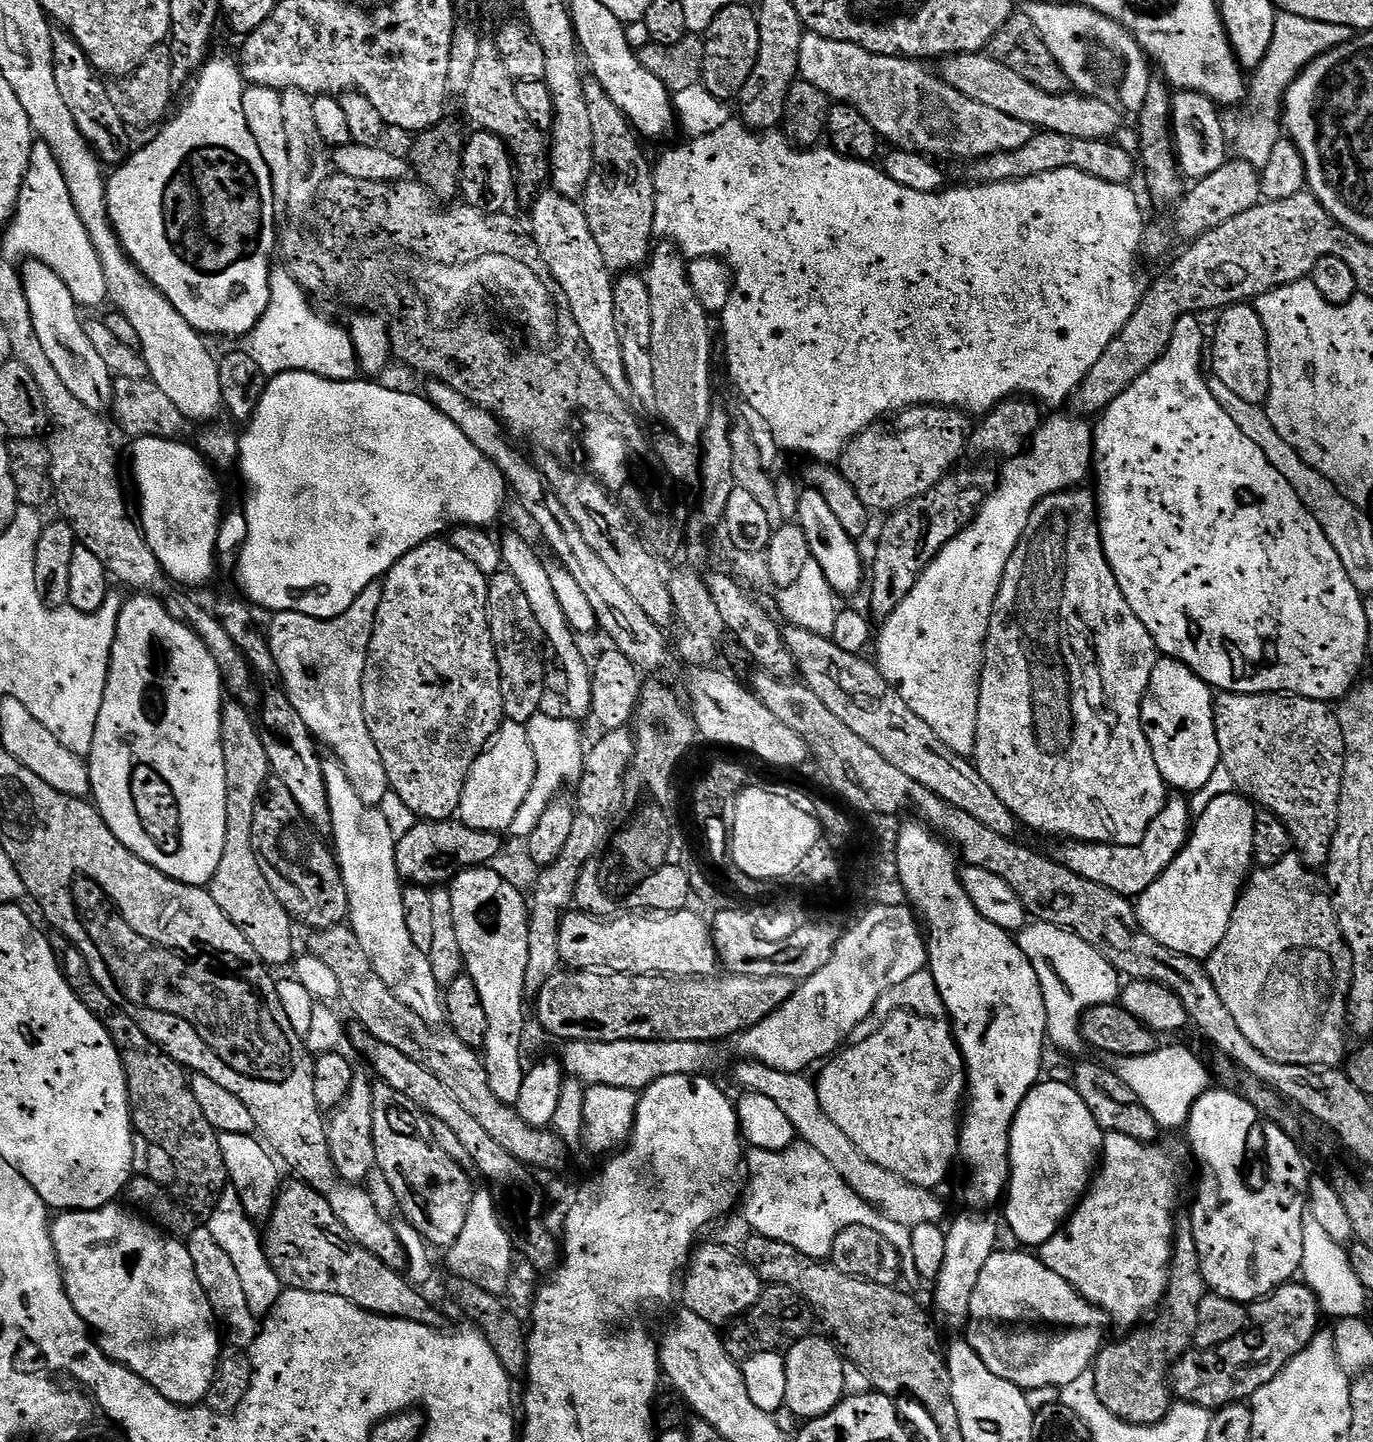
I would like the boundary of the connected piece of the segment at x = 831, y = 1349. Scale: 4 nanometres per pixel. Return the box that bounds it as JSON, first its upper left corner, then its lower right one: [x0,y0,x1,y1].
[785,1334,846,1420]

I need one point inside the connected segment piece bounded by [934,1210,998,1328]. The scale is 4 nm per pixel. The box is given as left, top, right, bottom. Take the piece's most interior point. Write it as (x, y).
(970, 1243)

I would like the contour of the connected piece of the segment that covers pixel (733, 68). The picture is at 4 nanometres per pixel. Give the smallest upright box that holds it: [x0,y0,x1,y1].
[702,2,760,102]

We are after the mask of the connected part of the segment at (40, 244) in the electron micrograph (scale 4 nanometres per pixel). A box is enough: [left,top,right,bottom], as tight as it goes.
[10,142,108,309]

